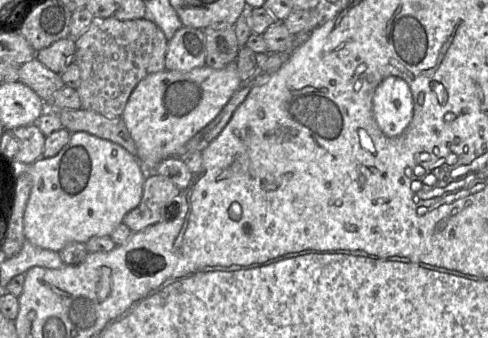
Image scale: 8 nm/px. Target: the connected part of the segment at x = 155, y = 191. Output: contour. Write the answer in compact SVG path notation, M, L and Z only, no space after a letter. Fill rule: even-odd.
M147 173L140 204L128 212L123 223L132 232L139 232L162 221L164 208L180 196L181 190L167 177Z

